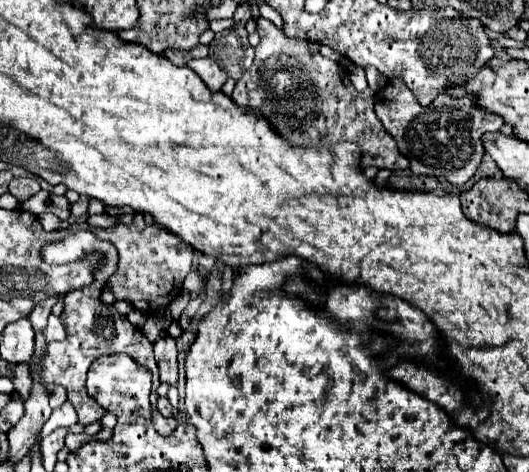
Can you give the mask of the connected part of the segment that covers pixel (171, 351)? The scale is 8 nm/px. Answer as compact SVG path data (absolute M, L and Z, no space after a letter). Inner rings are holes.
M162 330L160 338L154 342L154 354L160 368L160 382L174 386L178 382L178 362L176 362L178 350L174 338L166 330Z

